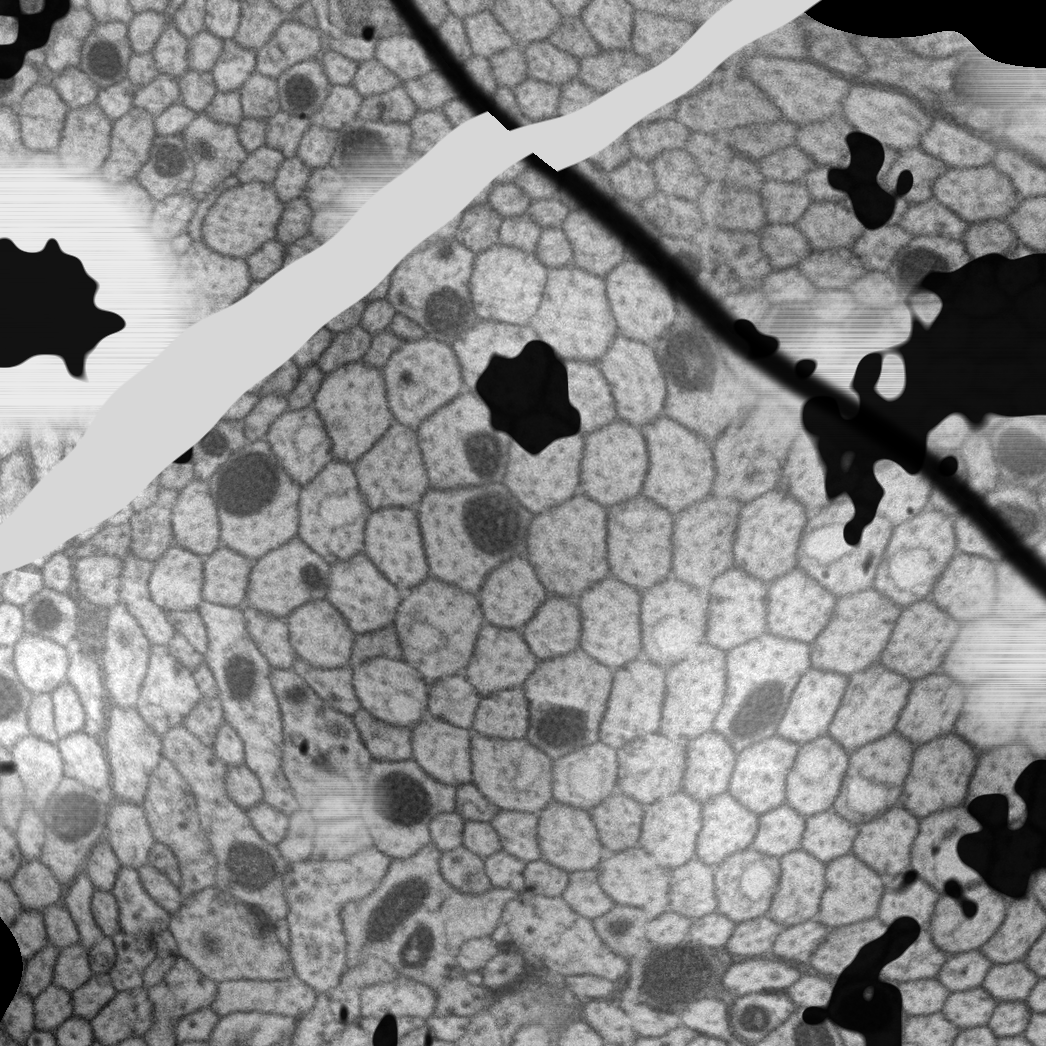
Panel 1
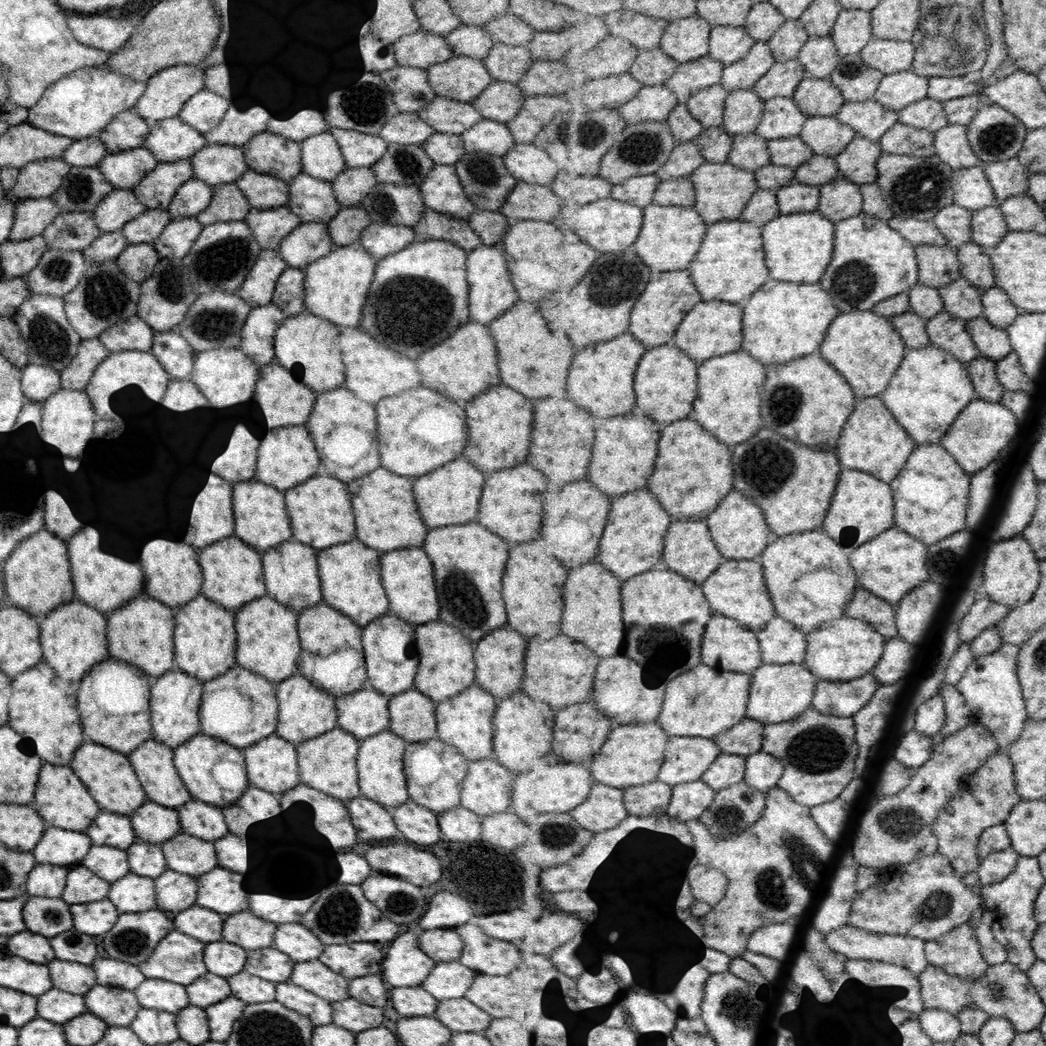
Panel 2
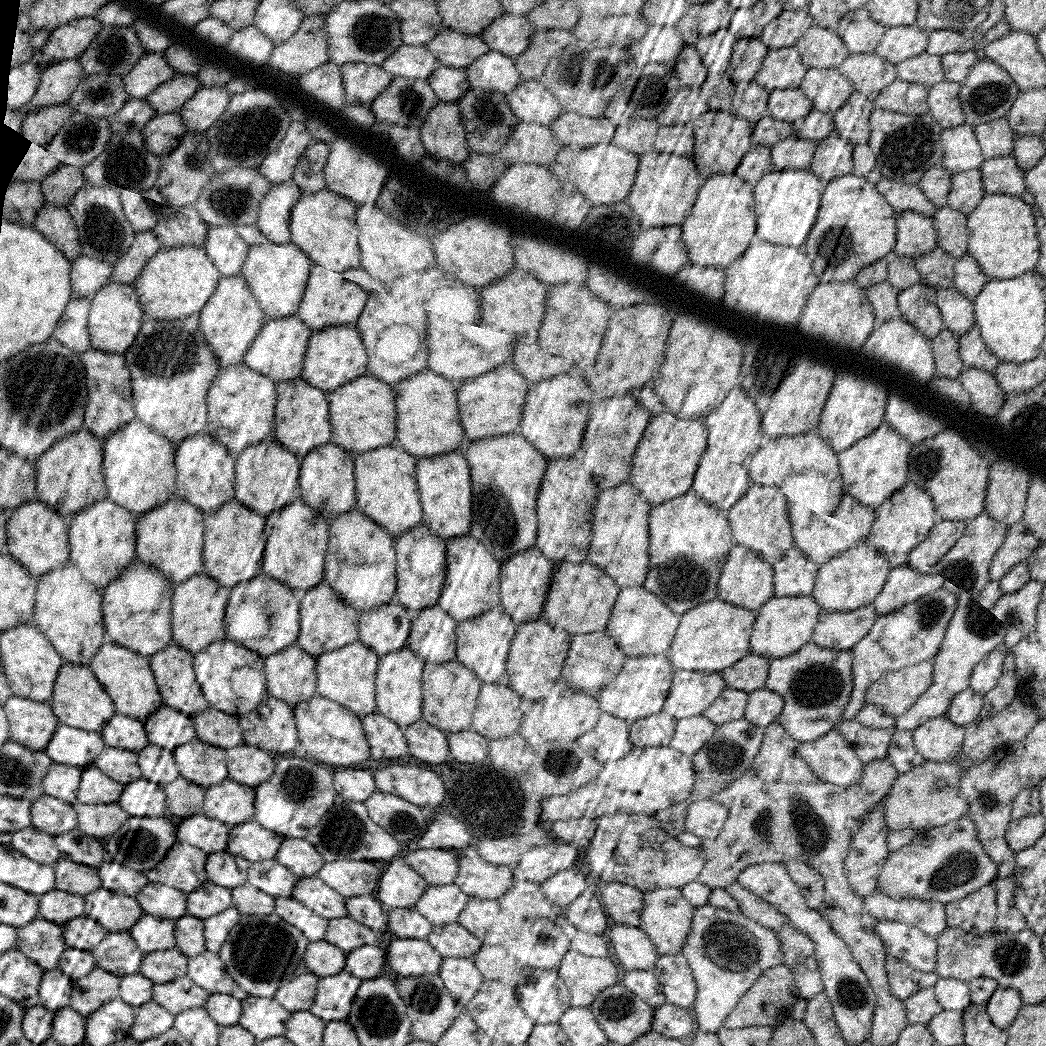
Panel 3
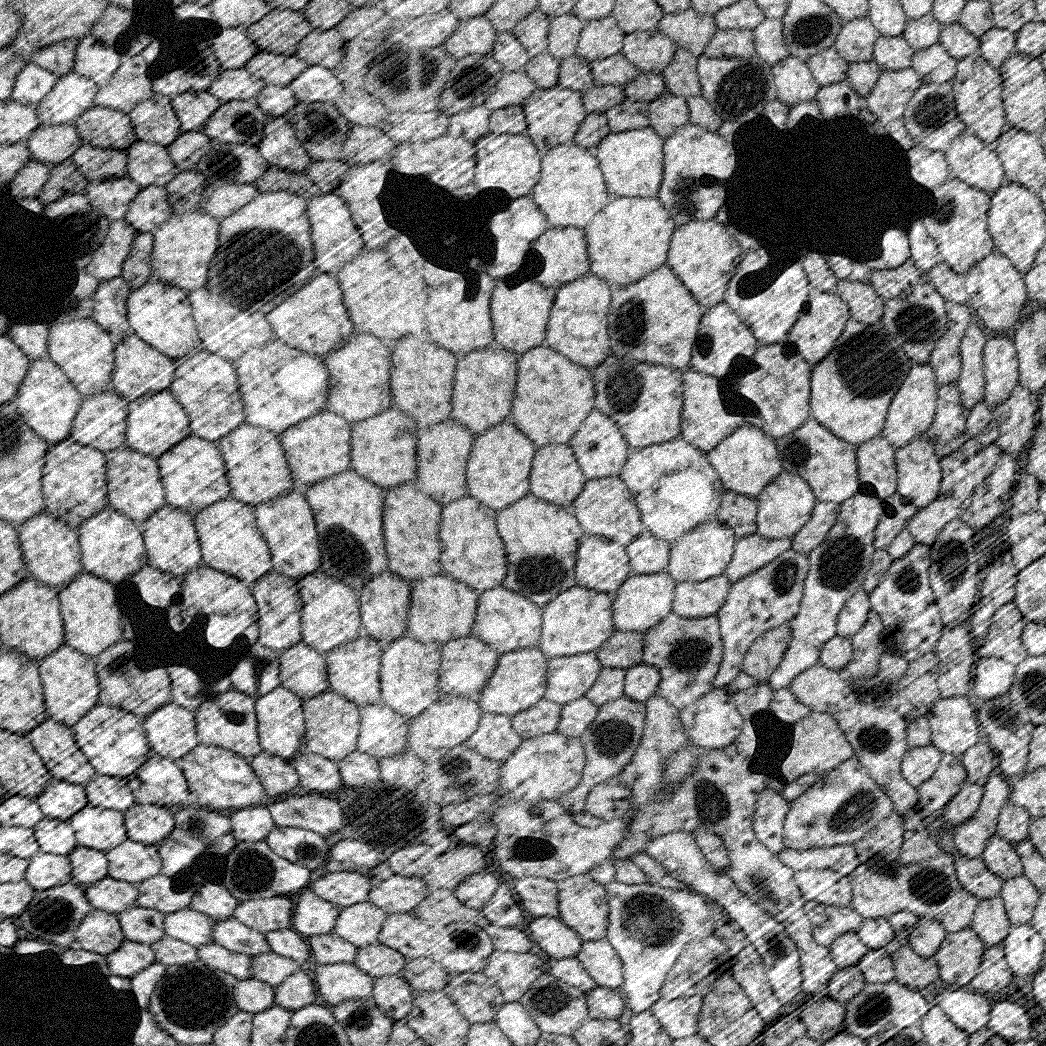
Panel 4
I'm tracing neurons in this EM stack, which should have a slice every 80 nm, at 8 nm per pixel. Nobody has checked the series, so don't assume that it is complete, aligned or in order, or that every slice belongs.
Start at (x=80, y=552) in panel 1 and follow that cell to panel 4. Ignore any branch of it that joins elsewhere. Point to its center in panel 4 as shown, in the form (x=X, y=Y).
(x=962, y=472)

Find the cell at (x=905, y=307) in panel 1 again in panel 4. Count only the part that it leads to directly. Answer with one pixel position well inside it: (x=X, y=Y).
(x=193, y=109)

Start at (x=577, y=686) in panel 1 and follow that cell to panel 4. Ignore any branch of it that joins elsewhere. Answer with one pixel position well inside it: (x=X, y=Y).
(x=542, y=541)

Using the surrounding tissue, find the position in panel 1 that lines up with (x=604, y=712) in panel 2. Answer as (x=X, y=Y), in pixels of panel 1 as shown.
(x=602, y=803)

